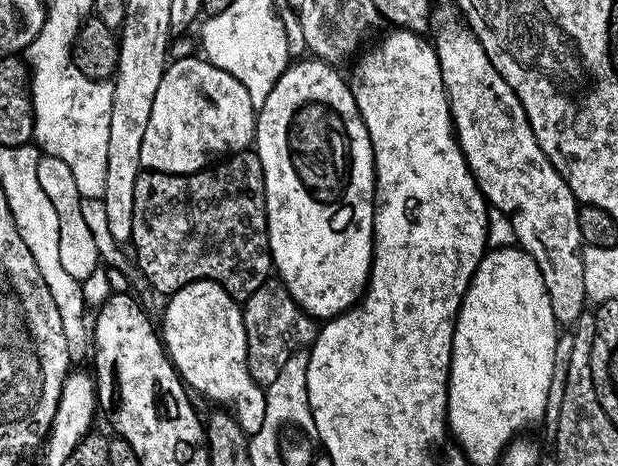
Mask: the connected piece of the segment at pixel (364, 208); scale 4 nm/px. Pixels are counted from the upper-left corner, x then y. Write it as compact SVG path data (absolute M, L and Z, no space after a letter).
M312 60L316 62L296 62L293 61L289 65L288 69L282 72L282 76L274 84L274 88L270 92L270 96L266 96L266 100L261 106L258 107L258 113L256 115L256 132L254 135L254 149L256 155L260 158L260 172L264 180L264 207L268 213L268 243L270 244L270 252L272 253L272 265L274 267L275 273L278 275L281 282L284 283L284 287L290 292L290 296L300 305L306 313L311 314L313 318L317 320L327 320L330 318L336 318L339 314L344 314L347 310L352 309L357 302L360 301L363 293L368 288L368 277L372 271L372 229L374 228L374 199L377 197L376 192L376 162L372 158L372 141L370 136L366 132L366 124L362 120L362 116L358 112L356 107L356 96L351 85L348 86L344 83L344 78L335 70L335 65L329 64L324 60Z

